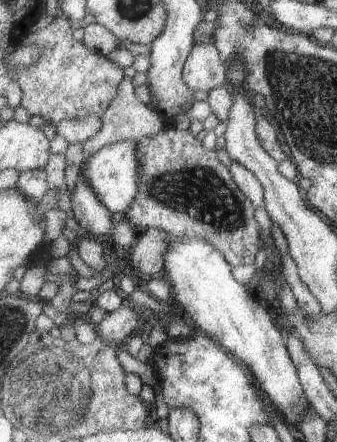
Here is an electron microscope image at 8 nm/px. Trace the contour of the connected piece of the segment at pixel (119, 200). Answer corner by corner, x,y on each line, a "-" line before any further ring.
122,141
100,149
98,153
86,159
84,177
90,183
90,189
98,195
98,199
112,213
128,212
138,196
138,185
141,185
142,165
136,141

